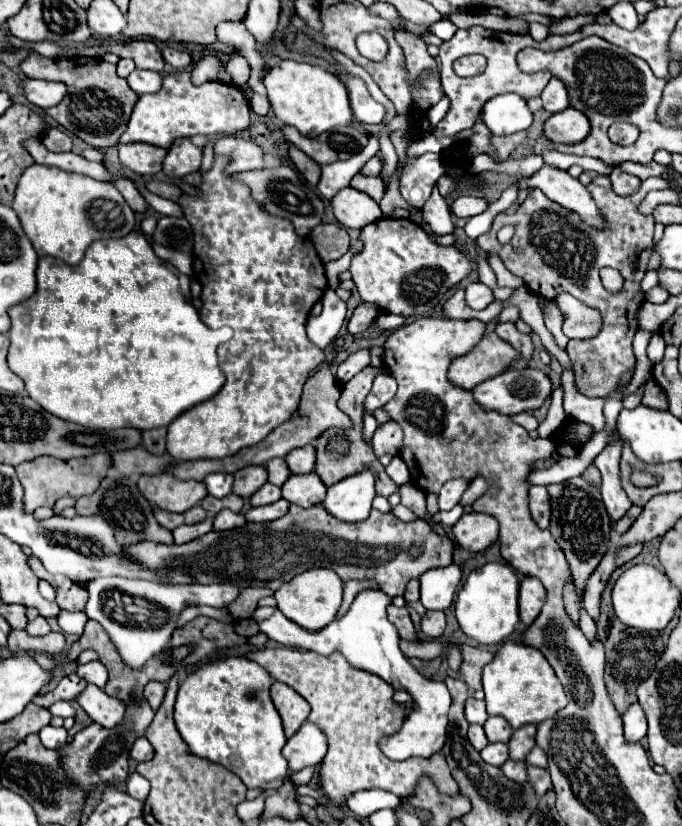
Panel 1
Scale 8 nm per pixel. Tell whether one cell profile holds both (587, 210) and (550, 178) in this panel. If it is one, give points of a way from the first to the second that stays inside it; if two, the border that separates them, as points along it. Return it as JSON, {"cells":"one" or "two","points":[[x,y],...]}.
{"cells":"one","points":[[569,195]]}

